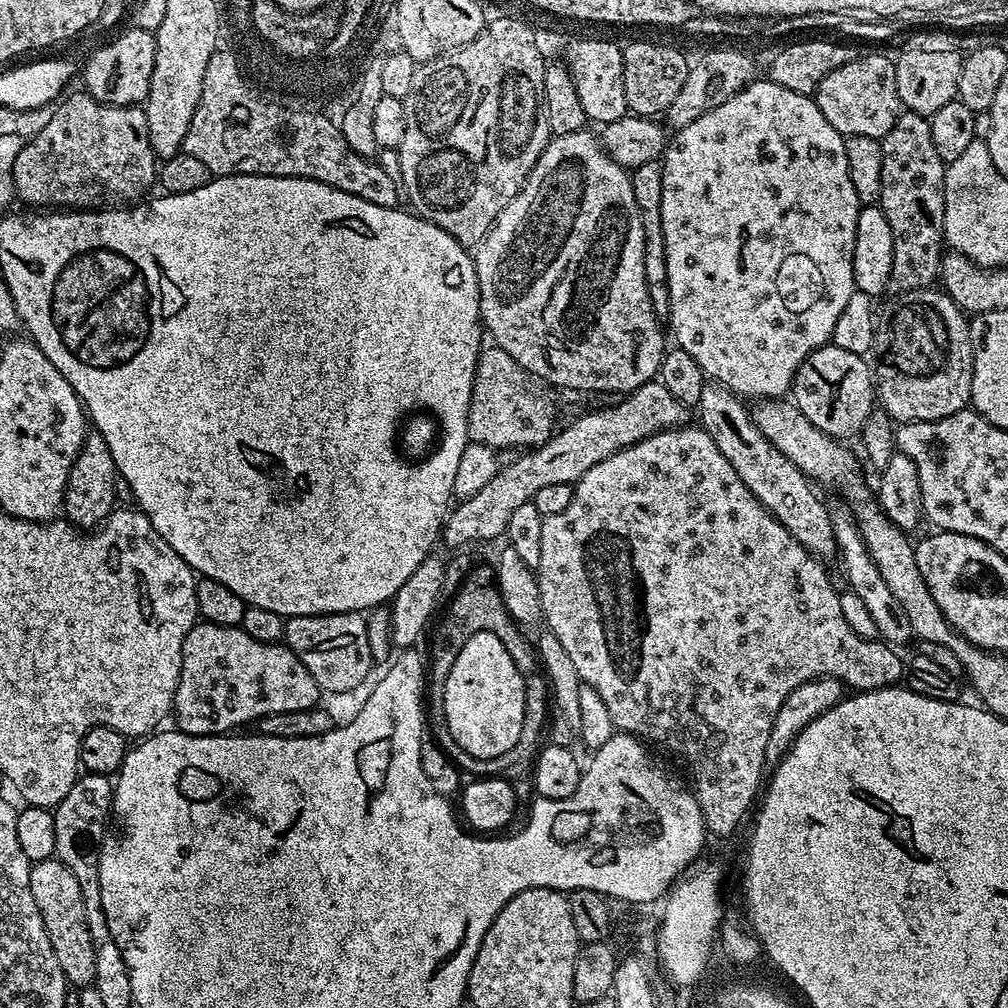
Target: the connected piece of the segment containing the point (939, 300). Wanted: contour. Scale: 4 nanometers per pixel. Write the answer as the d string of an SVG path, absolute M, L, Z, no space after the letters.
M935 287L919 288L913 292L901 292L891 297L892 301L879 309L876 318L876 343L874 345L874 387L878 393L878 404L883 411L900 424L910 424L914 420L941 420L955 412L965 411L972 398L972 343L968 333L968 320L959 306L949 298L948 293Z

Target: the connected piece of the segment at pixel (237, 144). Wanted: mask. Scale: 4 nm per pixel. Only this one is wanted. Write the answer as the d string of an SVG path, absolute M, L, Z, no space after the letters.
M217 50L212 57L214 64L206 66L202 98L190 120L190 130L186 130L182 150L199 158L213 177L301 176L374 202L374 206L397 207L401 189L379 162L356 154L346 138L332 132L320 116L304 116L304 112L264 104L260 96L252 96L248 92L252 84L240 73L234 53Z

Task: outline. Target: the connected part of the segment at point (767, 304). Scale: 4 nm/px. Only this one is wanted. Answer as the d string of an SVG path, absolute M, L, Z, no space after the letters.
M767 78L753 79L752 83L746 85L741 92L734 94L734 98L726 98L726 102L722 102L722 106L714 106L714 110L702 114L702 118L694 118L694 122L690 122L690 126L679 129L675 135L673 140L671 137L667 141L662 157L662 234L666 246L666 270L668 271L668 315L666 320L667 323L672 323L672 336L676 339L673 341L679 348L686 350L686 354L690 354L690 358L694 358L694 362L698 362L698 366L702 366L704 375L709 381L724 385L737 396L741 398L749 398L748 396L752 396L751 398L783 397L791 389L792 379L796 377L800 363L814 349L831 341L834 322L838 322L838 314L842 314L846 301L850 299L850 294L856 287L854 266L852 265L854 262L854 234L858 230L858 214L862 205L858 194L854 194L854 182L850 182L850 170L846 162L846 146L844 145L845 137L841 136L838 130L834 130L834 126L830 126L830 122L826 122L826 118L822 118L822 110L818 110L812 96L803 96L794 90L786 90L786 86L778 86Z

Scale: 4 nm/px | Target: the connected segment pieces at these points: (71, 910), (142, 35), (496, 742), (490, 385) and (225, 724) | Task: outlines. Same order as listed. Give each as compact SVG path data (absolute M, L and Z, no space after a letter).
M58 859L37 860L30 867L30 894L34 894L38 914L42 914L50 946L58 958L58 966L62 966L64 979L77 989L91 985L96 979L96 947L88 929L86 906L78 878L74 878L74 874L70 874L68 867Z
M129 27L129 32L121 34L117 40L112 40L109 44L104 44L88 61L83 61L82 78L84 76L83 91L89 92L93 98L103 104L130 104L139 105L147 100L150 90L150 78L154 74L154 54L156 53L155 35L141 28Z
M474 633L462 646L444 687L444 717L454 742L479 760L512 752L524 729L524 676L492 633Z
M495 346L481 347L476 377L472 382L472 400L468 406L468 438L471 443L485 444L497 450L531 450L545 444L554 435L556 412L551 402L544 396L535 396L524 385L524 379L524 369L506 354L506 350Z
M197 622L182 646L182 670L176 687L175 727L191 736L231 733L239 724L284 711L317 707L322 689L288 645L256 641L239 628Z

